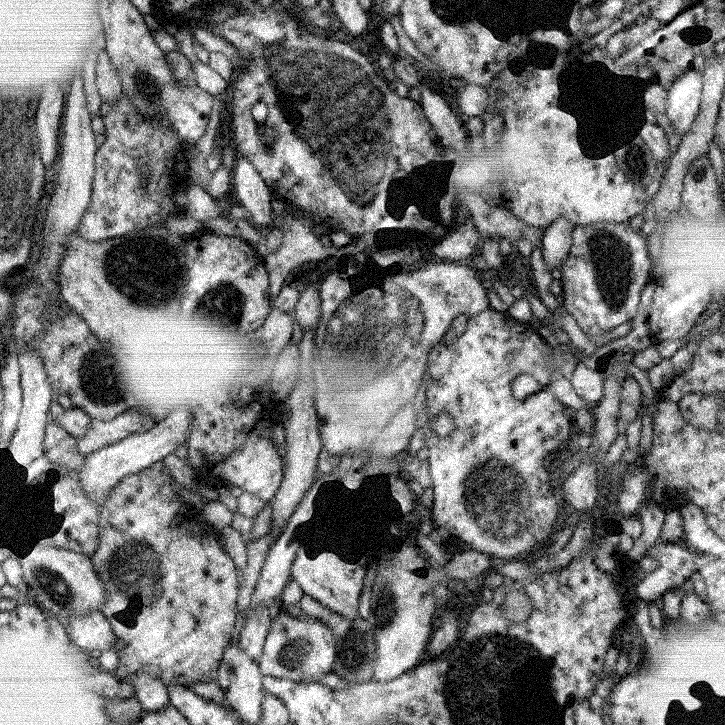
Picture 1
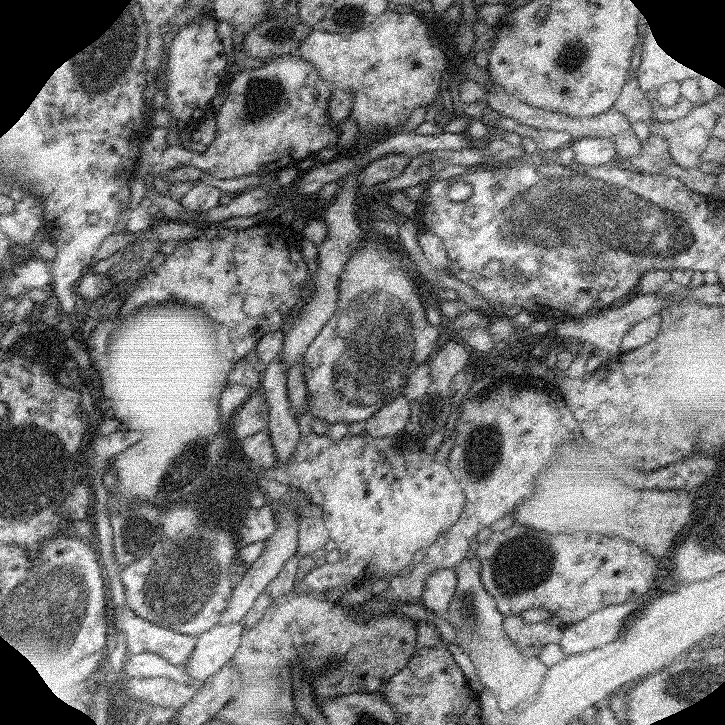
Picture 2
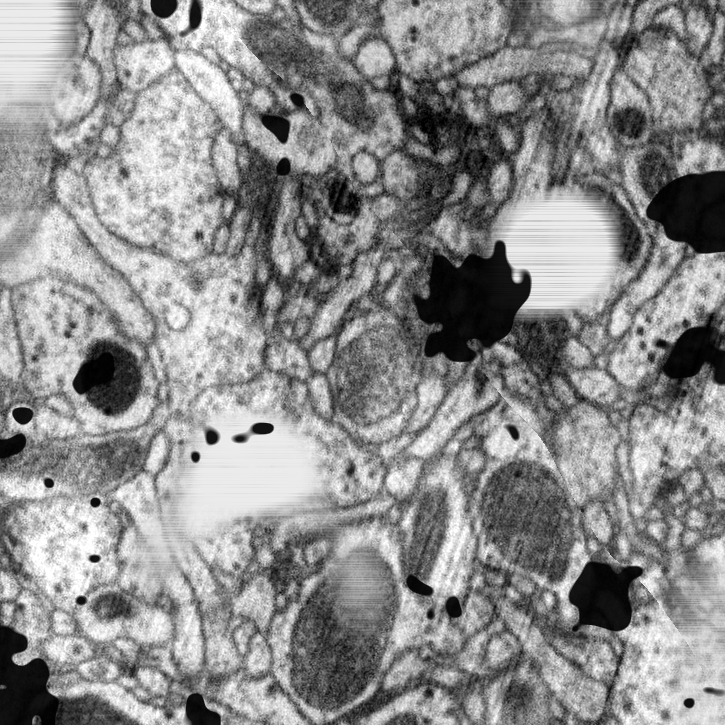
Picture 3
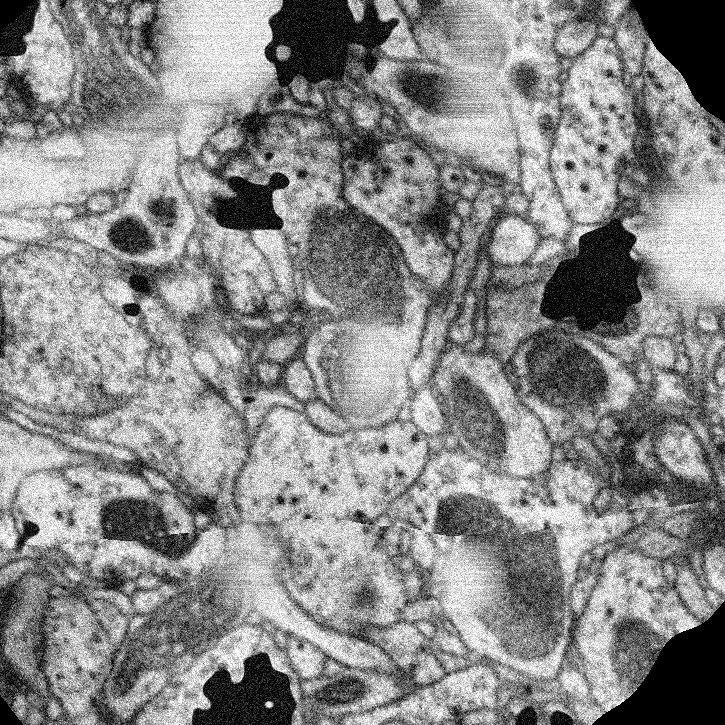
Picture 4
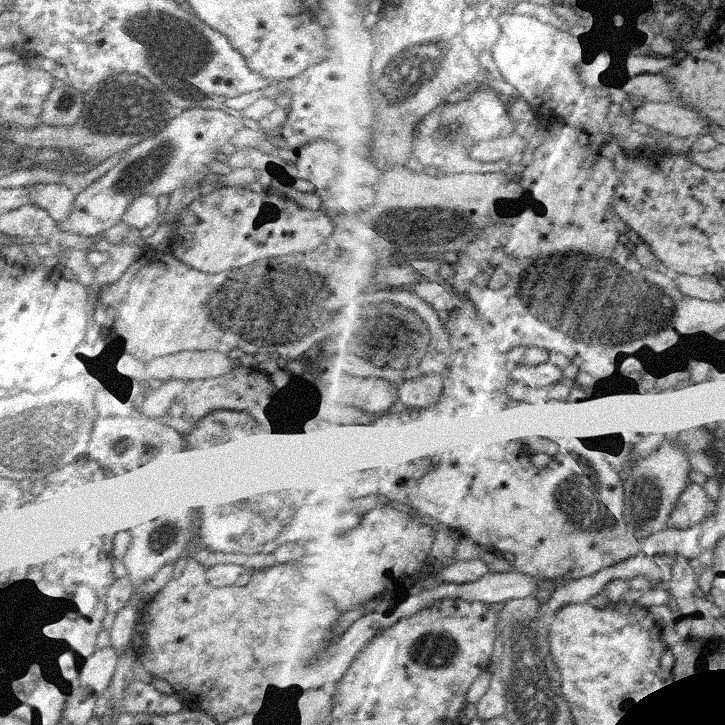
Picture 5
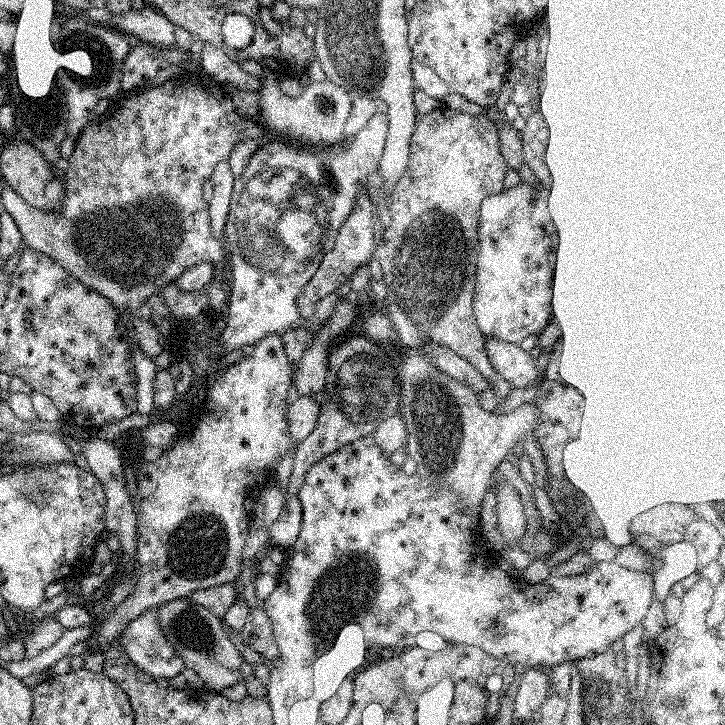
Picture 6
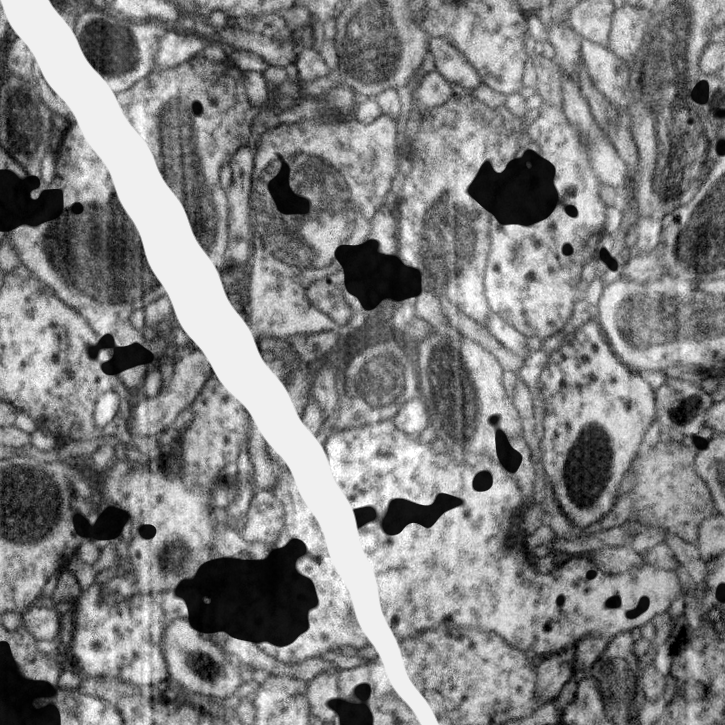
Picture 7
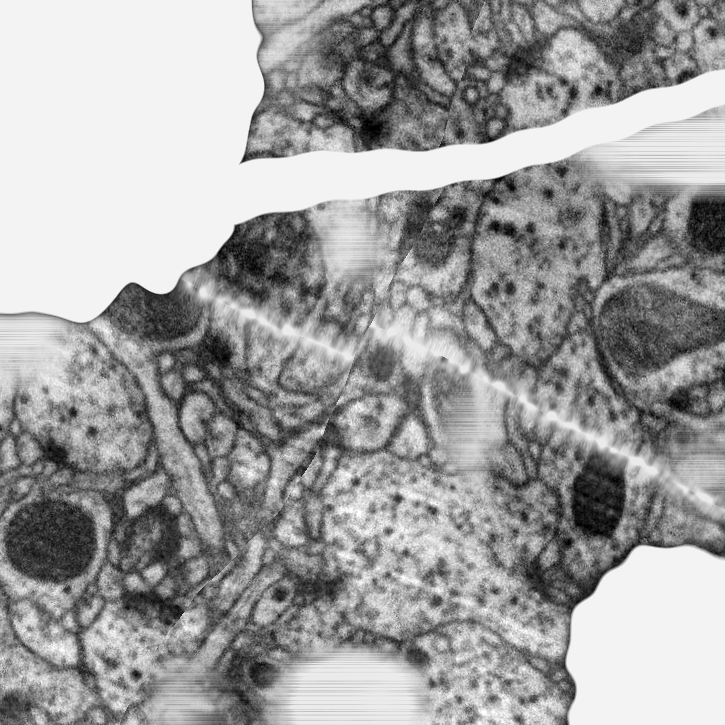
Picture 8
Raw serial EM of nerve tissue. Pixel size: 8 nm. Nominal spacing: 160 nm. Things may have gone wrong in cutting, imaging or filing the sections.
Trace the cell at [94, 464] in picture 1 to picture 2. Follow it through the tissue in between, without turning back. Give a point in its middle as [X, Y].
[439, 586]

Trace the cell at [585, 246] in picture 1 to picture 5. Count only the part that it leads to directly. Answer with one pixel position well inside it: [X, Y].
[158, 164]

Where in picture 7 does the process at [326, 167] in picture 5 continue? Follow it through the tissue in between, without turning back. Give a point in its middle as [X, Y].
[506, 334]

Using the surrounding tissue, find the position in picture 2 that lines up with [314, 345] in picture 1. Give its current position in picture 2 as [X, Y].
[406, 388]

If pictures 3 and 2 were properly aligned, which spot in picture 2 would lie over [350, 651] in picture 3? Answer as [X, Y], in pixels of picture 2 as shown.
[167, 560]

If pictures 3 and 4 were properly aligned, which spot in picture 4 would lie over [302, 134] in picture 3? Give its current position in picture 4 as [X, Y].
[145, 217]

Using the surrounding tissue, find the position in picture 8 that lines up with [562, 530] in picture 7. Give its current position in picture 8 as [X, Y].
[569, 558]

